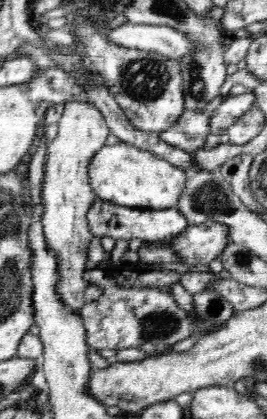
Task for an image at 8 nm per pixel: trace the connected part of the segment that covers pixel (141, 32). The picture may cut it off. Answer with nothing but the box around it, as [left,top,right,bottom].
[106,22,194,59]

